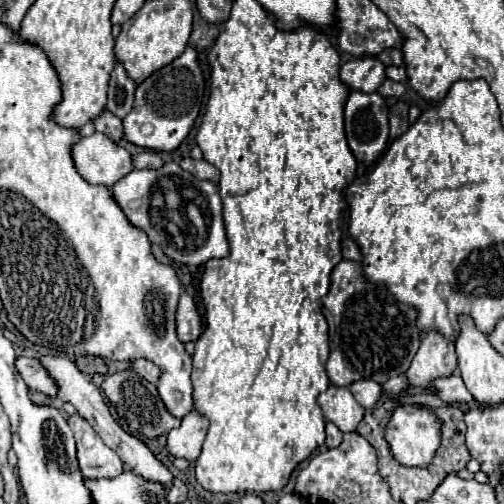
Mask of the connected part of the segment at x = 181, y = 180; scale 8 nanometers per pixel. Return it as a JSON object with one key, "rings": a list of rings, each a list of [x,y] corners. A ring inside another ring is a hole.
{"rings":[[[164,162],[162,168],[132,170],[110,188],[114,200],[128,222],[146,232],[166,256],[186,266],[200,266],[210,258],[228,256],[228,240],[222,220],[222,200],[218,186],[194,178],[176,162]],[[136,200],[140,202],[136,208]]]}

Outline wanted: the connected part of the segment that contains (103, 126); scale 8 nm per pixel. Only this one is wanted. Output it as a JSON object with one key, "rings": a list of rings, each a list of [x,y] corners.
{"rings":[[[108,110],[106,112],[102,112],[96,120],[94,120],[94,126],[96,126],[96,130],[98,132],[102,132],[102,134],[106,134],[110,140],[114,140],[114,142],[118,142],[120,138],[122,138],[122,120],[120,118],[116,118],[114,114],[110,114]]]}

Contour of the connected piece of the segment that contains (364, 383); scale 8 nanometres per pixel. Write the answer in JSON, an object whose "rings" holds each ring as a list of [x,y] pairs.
{"rings":[[[358,380],[348,386],[352,396],[358,400],[360,406],[364,408],[374,408],[382,396],[382,386],[374,380]]]}

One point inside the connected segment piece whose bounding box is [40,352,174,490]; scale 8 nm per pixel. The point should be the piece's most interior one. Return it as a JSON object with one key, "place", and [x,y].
{"place":[72,386]}

